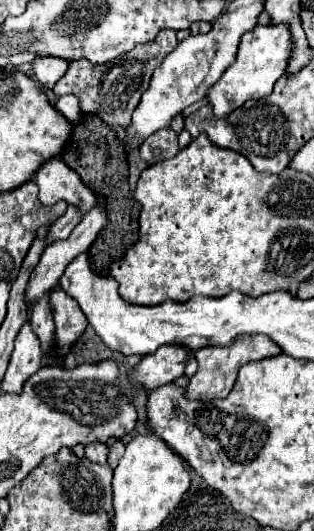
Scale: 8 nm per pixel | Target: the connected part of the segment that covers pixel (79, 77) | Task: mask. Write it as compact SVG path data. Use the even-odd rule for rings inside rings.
M164 29L158 33L158 37L152 43L136 45L130 53L124 57L118 57L116 61L104 63L104 65L92 65L88 59L72 61L66 77L62 77L56 87L52 89L56 97L60 95L76 95L80 99L82 113L100 117L106 125L130 125L132 113L136 105L140 103L140 97L144 89L150 85L150 77L154 69L164 61L168 53L176 49L176 31Z

